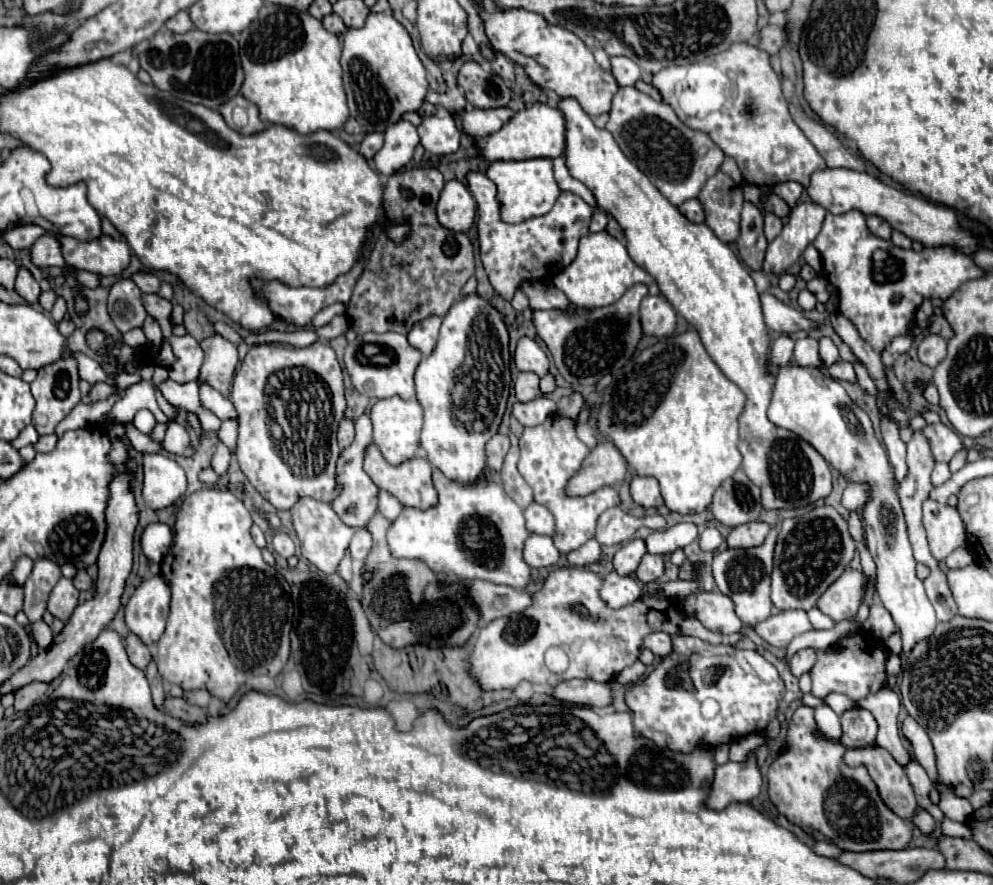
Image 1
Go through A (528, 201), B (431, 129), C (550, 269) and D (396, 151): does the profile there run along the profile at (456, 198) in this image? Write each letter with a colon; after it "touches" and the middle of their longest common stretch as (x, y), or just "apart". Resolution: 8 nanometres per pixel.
A: apart
B: apart
C: touches (473, 198)
D: apart

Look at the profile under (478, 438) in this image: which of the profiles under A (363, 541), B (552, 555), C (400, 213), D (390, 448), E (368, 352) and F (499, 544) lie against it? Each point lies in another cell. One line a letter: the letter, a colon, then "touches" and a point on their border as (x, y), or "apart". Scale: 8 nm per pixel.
A: apart
B: apart
C: touches (450, 306)
D: touches (422, 422)
E: touches (414, 376)
F: touches (460, 484)

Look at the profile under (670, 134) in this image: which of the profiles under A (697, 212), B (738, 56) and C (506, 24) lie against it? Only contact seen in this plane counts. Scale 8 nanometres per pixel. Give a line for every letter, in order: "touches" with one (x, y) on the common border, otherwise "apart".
A: touches (687, 200)
B: touches (694, 128)
C: touches (611, 99)

